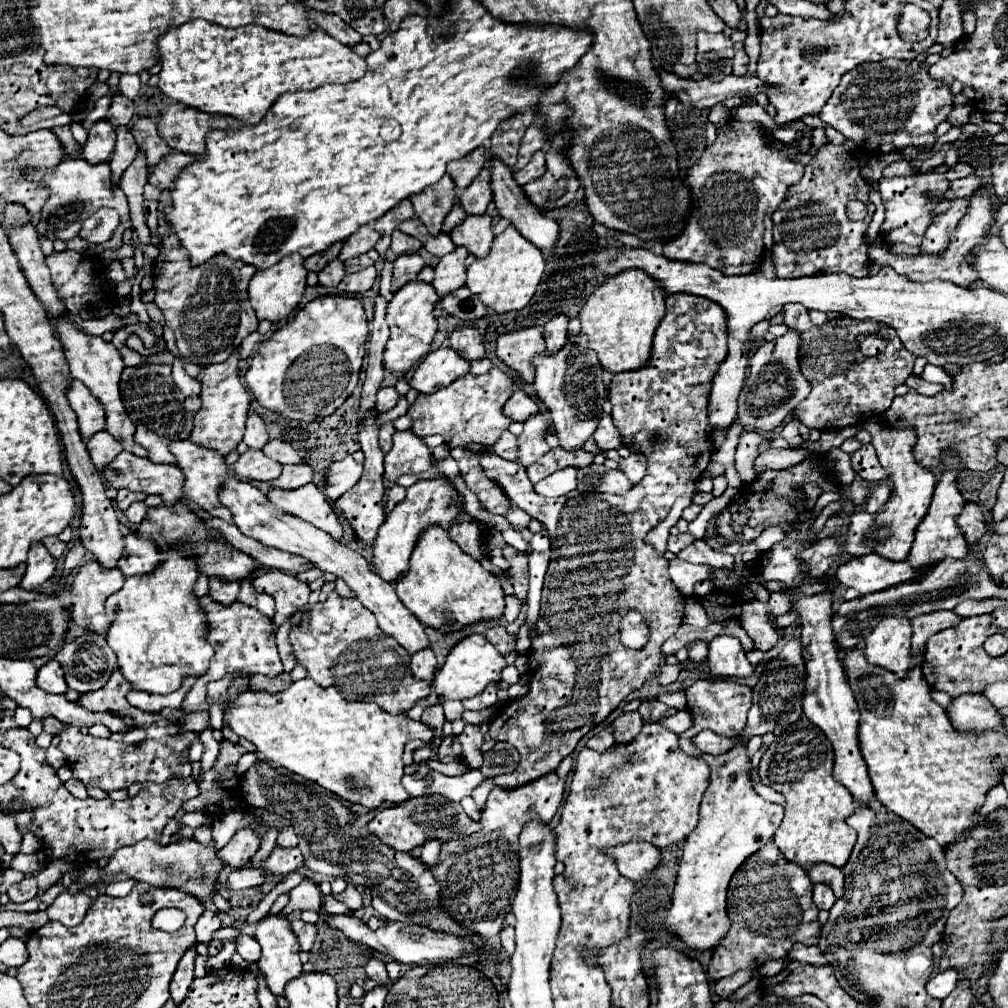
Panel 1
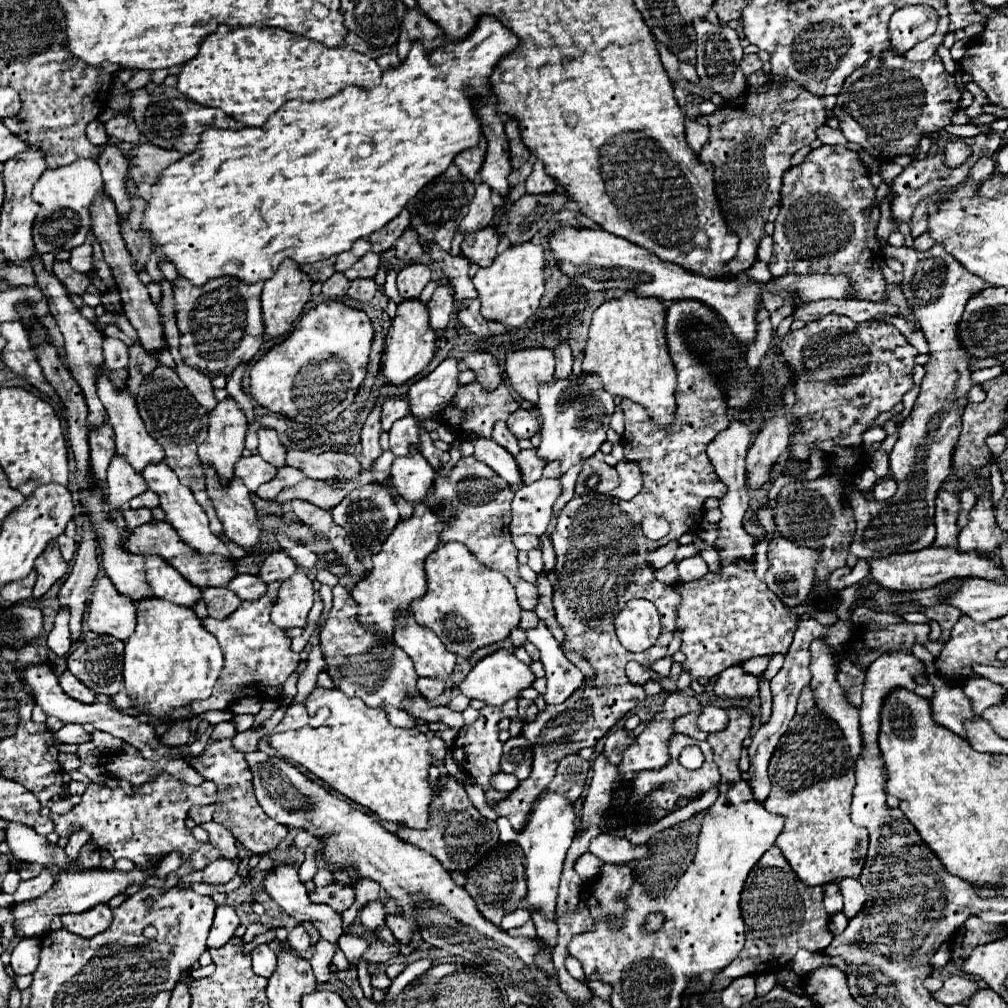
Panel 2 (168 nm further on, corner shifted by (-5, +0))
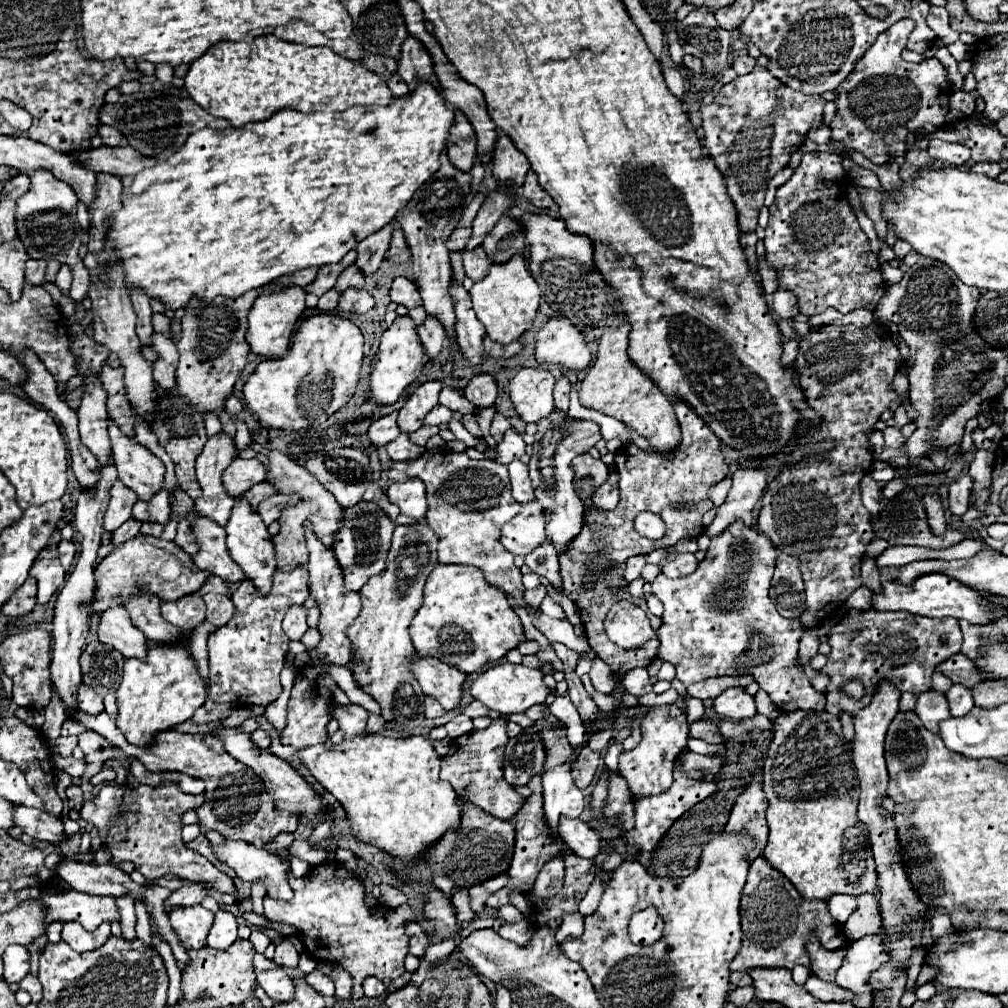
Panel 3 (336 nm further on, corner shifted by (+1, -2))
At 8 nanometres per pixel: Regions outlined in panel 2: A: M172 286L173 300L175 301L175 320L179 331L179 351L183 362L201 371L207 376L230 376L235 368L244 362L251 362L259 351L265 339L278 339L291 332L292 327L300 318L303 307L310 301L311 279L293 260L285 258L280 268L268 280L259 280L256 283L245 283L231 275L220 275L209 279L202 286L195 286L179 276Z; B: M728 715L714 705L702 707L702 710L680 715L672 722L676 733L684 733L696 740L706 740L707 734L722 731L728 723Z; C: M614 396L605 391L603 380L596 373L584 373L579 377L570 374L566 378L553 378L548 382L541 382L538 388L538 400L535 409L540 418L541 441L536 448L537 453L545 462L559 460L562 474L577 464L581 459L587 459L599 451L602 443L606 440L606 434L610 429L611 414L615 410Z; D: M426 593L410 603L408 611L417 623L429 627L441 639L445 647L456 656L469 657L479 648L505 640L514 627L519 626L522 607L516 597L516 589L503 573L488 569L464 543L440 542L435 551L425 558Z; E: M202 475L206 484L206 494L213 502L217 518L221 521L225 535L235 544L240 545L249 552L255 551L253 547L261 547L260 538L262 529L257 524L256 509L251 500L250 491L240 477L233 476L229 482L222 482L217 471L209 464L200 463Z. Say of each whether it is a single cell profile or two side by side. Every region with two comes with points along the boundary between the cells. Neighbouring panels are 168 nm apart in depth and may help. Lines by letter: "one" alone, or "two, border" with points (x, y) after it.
A: two, border (264, 280), (259, 295), (259, 304), (266, 338)
B: two, border (701, 710), (697, 715), (695, 724), (706, 734)
C: one
D: one
E: one

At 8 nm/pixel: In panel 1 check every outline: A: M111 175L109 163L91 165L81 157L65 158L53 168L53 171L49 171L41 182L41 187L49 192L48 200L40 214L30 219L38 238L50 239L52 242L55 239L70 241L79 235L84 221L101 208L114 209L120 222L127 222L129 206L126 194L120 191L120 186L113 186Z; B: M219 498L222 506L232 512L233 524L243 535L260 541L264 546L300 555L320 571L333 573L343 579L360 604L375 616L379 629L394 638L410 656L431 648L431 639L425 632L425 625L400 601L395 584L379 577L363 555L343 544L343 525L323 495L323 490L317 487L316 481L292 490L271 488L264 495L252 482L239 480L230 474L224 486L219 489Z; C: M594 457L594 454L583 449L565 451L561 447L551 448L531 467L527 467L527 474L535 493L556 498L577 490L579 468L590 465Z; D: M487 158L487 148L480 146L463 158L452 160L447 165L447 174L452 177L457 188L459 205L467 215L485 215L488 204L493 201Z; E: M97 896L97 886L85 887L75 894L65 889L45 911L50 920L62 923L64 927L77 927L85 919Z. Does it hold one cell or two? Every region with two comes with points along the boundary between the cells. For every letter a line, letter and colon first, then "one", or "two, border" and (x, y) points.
A: one
B: two, border (267, 495), (266, 497), (273, 505), (310, 522), (341, 542)
C: two, border (578, 468), (571, 465), (555, 470), (533, 484)
D: two, border (486, 166), (471, 181), (458, 195)
E: one

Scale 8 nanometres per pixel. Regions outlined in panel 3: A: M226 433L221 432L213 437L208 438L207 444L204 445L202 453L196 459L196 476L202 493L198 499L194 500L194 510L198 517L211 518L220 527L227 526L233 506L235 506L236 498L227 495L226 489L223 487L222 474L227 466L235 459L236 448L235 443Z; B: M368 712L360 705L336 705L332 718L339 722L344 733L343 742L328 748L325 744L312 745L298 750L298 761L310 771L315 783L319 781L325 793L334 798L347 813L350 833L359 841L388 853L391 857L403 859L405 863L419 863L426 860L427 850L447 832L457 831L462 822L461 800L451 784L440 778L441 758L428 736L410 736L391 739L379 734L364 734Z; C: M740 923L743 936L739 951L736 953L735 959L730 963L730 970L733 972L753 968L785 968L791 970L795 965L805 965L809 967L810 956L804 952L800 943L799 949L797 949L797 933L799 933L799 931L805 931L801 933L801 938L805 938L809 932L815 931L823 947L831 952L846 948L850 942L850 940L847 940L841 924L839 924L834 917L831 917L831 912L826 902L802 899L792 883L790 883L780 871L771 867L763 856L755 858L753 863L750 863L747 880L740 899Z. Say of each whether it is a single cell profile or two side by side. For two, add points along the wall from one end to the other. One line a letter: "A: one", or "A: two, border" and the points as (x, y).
A: one
B: one
C: one

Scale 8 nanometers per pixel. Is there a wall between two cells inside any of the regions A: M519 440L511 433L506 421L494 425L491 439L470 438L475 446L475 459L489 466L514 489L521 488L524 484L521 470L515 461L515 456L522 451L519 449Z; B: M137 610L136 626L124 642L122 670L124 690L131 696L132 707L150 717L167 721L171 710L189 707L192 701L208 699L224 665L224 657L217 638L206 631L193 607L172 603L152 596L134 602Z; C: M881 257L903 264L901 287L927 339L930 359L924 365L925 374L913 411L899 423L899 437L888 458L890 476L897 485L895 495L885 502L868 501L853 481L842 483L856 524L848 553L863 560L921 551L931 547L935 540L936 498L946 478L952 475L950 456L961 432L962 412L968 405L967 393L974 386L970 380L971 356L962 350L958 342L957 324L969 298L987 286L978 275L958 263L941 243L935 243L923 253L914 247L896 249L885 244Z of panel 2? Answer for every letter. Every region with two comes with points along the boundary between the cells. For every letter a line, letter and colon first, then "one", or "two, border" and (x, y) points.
A: two, border (490, 439), (505, 448), (514, 457)
B: one
C: one

